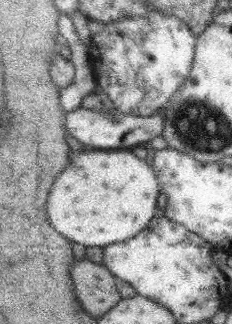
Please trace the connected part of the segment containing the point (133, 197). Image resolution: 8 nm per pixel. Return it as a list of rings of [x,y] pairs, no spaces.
[[[131,149],[82,151],[70,153],[68,167],[54,179],[48,199],[46,217],[50,225],[68,241],[84,247],[105,247],[126,241],[150,223],[159,183],[153,169],[132,154]]]

